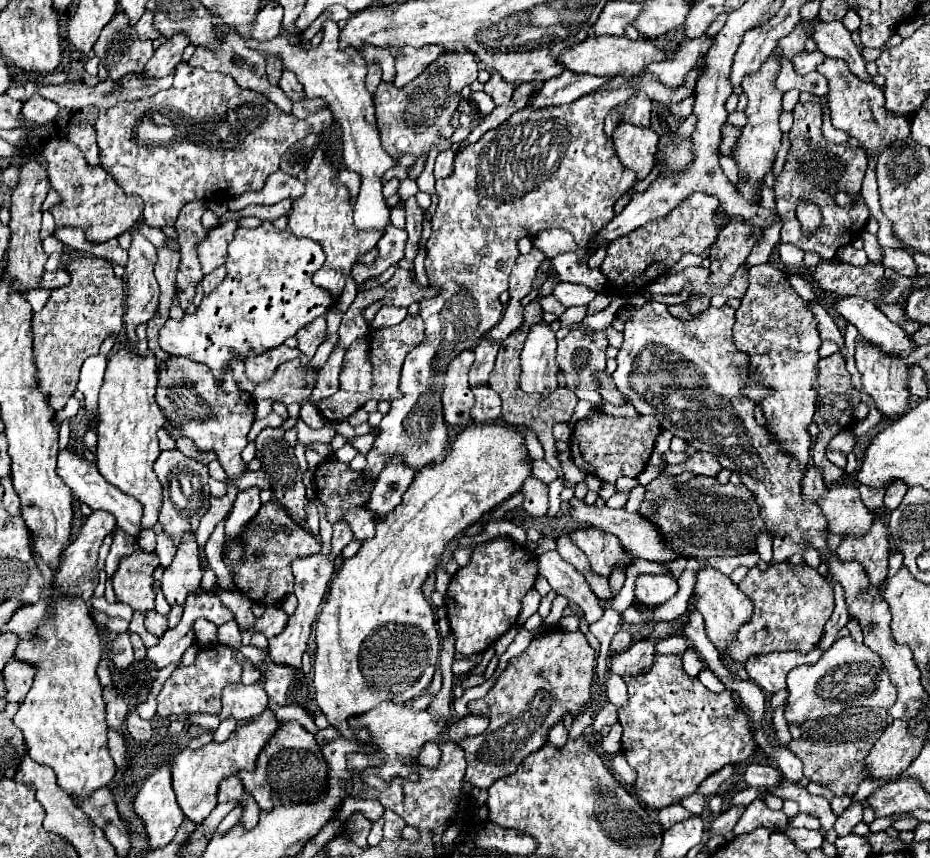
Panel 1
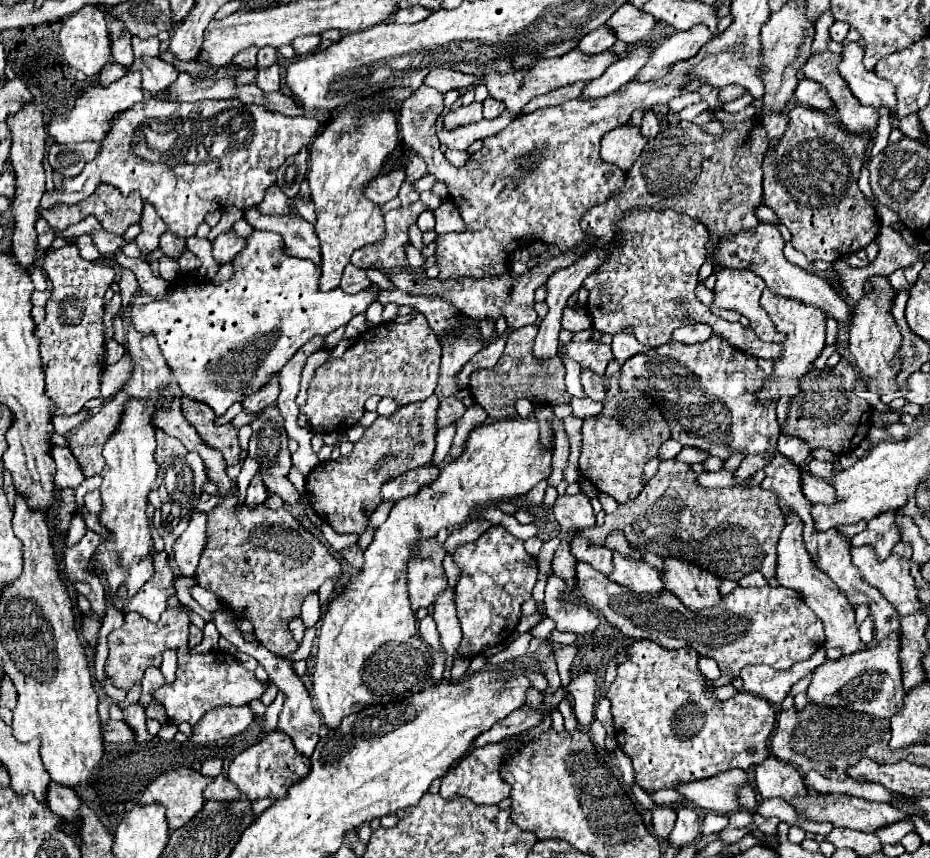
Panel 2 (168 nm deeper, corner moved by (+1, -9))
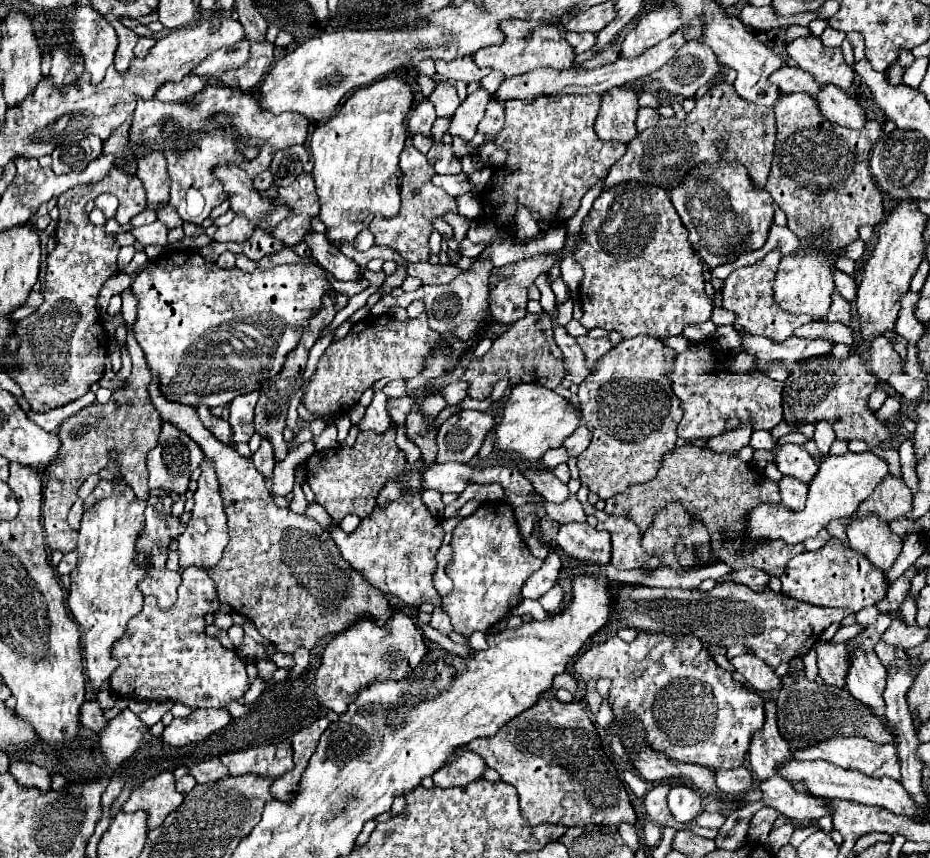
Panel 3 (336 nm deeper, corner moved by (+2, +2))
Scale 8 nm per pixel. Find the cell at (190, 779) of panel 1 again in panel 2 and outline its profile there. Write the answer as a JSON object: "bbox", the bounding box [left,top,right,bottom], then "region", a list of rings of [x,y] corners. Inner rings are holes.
{"bbox":[140,766,214,828],"region":[[[180,766],[174,772],[166,772],[158,776],[144,792],[140,804],[148,802],[160,802],[166,806],[166,816],[170,822],[170,828],[182,828],[188,824],[202,808],[204,808],[204,788],[214,778],[204,776],[202,772]]]}

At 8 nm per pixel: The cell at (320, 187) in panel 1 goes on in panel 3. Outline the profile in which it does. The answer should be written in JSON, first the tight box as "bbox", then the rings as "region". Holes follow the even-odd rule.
{"bbox":[311,77,413,245],"region":[[[385,77],[381,81],[375,81],[371,83],[369,87],[363,87],[363,89],[357,89],[347,101],[345,105],[341,107],[341,111],[331,117],[327,123],[319,125],[313,135],[311,135],[311,155],[313,155],[313,161],[315,161],[315,167],[313,167],[313,177],[315,177],[315,187],[317,187],[317,195],[319,195],[319,203],[321,203],[321,221],[327,225],[327,239],[335,245],[339,243],[345,243],[345,241],[353,241],[363,229],[369,227],[369,223],[373,221],[373,217],[377,213],[381,213],[383,217],[393,217],[397,211],[399,211],[399,153],[403,151],[403,143],[407,139],[407,119],[409,119],[409,111],[413,107],[413,89],[407,81],[403,81],[401,77]]]}

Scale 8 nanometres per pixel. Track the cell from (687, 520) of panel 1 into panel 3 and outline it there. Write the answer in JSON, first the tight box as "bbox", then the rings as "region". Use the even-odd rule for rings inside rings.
{"bbox":[605,445,805,577],"region":[[[695,445],[677,447],[673,453],[665,455],[659,473],[651,481],[643,485],[633,485],[625,489],[623,493],[611,497],[607,501],[605,511],[627,515],[637,523],[641,531],[645,531],[653,519],[653,513],[659,513],[669,501],[681,501],[685,509],[689,511],[689,515],[701,521],[709,529],[715,553],[721,557],[723,563],[731,565],[733,569],[757,567],[769,573],[771,577],[781,577],[789,559],[805,551],[803,545],[785,545],[783,541],[767,541],[767,543],[749,545],[743,539],[741,519],[747,513],[747,509],[757,507],[759,503],[781,503],[781,497],[779,497],[777,483],[765,477],[763,471],[757,471],[753,465],[741,461],[737,453],[715,453],[711,449],[699,449]],[[721,533],[735,537],[735,539],[723,543]],[[743,545],[749,545],[749,551],[735,555],[735,551],[741,549]]]}

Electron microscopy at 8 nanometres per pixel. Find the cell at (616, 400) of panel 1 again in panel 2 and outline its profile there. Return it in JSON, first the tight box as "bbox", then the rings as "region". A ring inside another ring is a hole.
{"bbox":[582,370,606,402],"region":[[[582,370],[582,386],[584,386],[584,392],[588,394],[588,398],[604,402],[606,388],[604,388],[600,376],[594,376],[590,370]]]}

